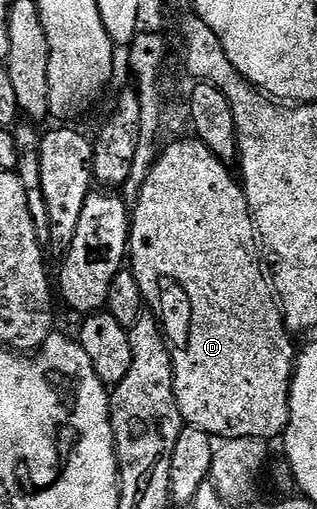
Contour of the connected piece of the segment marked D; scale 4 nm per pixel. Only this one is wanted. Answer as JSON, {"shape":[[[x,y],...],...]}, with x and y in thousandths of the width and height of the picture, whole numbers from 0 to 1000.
{"shape":[[[593,273],[524,281],[438,365],[432,403],[413,409],[401,519],[438,554],[438,570],[451,570],[467,611],[505,629],[533,670],[546,764],[574,827],[669,861],[849,868],[912,835],[927,662],[899,640],[886,599],[830,525],[770,367],[738,340],[722,340],[726,324],[678,310],[637,275]]]}

